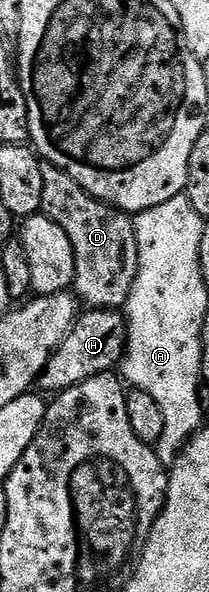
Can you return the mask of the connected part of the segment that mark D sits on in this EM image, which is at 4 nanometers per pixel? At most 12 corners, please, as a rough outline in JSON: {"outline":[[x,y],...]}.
{"outline":[[58,167],[34,172],[39,212],[72,248],[89,310],[128,299],[121,214]]}

